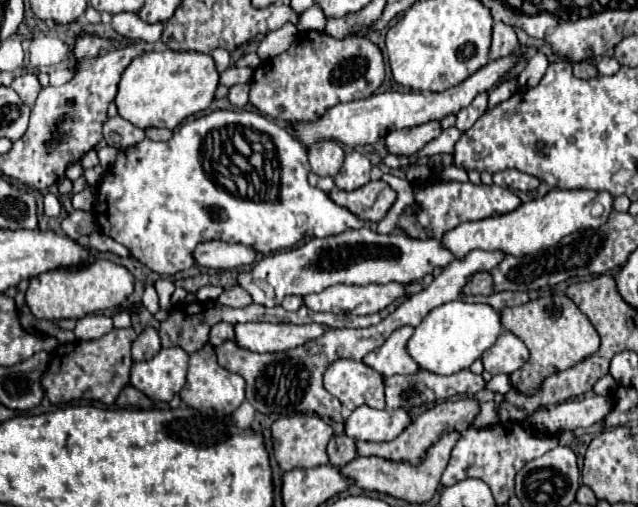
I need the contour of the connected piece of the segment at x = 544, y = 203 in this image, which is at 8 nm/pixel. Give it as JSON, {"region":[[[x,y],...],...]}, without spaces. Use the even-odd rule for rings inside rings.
{"region":[[[552,189],[542,199],[522,203],[516,211],[506,215],[496,215],[480,221],[468,221],[460,223],[452,231],[446,231],[442,235],[442,245],[456,257],[464,259],[470,251],[482,249],[482,251],[502,251],[506,255],[524,257],[530,253],[536,253],[540,249],[546,249],[550,245],[556,245],[562,237],[578,231],[578,229],[598,229],[606,223],[608,215],[612,211],[612,195],[610,193],[596,193],[588,189]],[[594,205],[602,205],[600,215],[592,215]]]}

